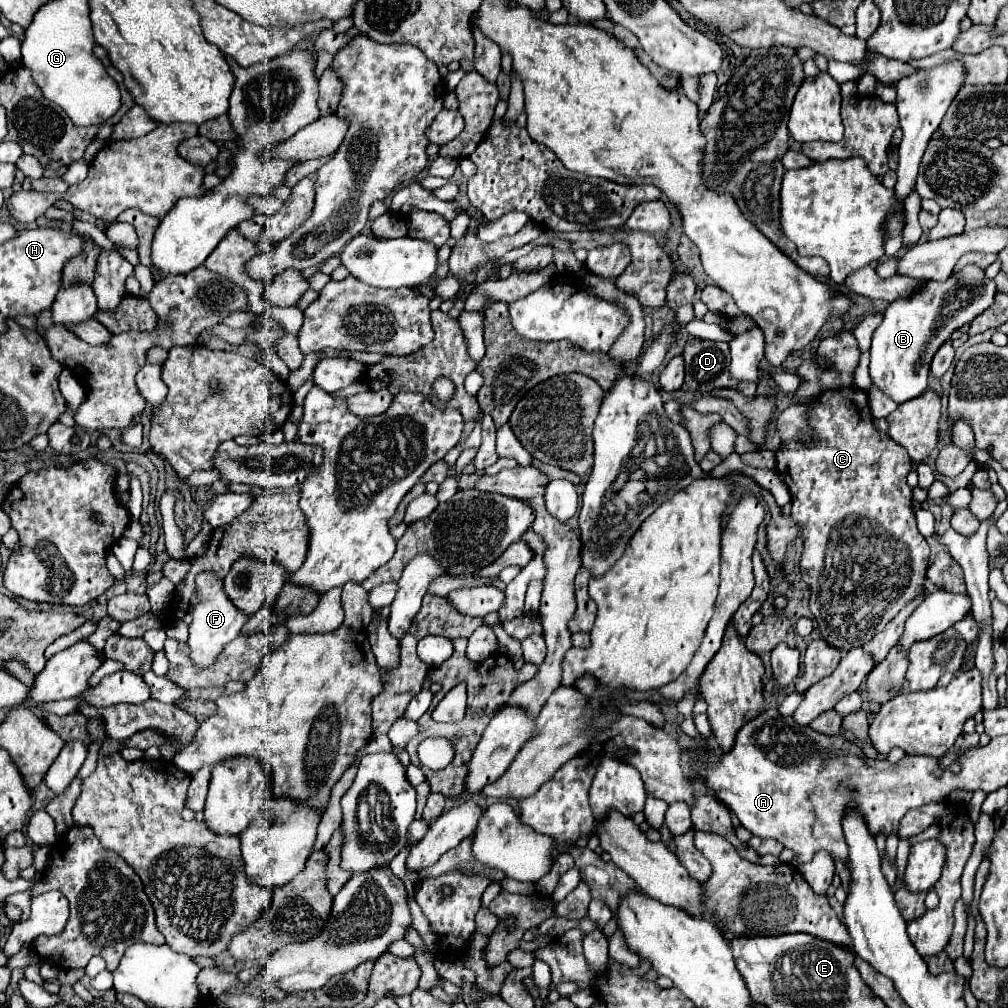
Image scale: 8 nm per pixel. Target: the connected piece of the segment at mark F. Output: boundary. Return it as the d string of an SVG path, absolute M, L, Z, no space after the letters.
M201 573L197 577L197 595L199 595L199 605L193 609L191 617L191 625L189 625L189 659L193 663L195 669L205 669L205 667L211 667L217 657L221 655L221 651L225 649L225 645L229 641L233 641L241 627L245 625L245 621L249 619L249 615L241 613L239 609L235 609L225 591L223 591L223 585L217 581L217 575L215 573Z

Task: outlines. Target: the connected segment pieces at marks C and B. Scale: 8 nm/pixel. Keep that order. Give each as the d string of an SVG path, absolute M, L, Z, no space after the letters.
M835 387L825 391L823 395L813 397L809 403L809 419L811 419L811 429L813 429L813 437L811 443L803 443L803 441L781 441L781 447L777 451L777 473L779 477L785 481L785 485L791 491L791 517L795 523L799 523L801 537L805 541L803 547L803 555L801 555L801 575L805 579L805 583L811 589L811 599L809 599L809 609L813 613L813 619L817 621L819 633L821 637L835 649L855 649L855 647L863 647L867 641L871 641L881 629L885 629L885 625L909 603L913 601L913 597L919 597L921 593L925 593L923 581L925 581L925 571L929 567L929 545L925 541L925 537L919 533L917 523L915 523L915 513L911 507L911 487L907 485L907 473L911 471L911 459L905 453L905 449L901 445L897 445L895 441L891 441L885 433L877 431L873 425L873 417L869 411L869 403L867 403L867 391L859 389L859 387Z
M969 263L959 275L951 273L947 281L925 281L909 297L895 299L883 313L883 321L873 333L871 343L871 381L897 403L919 397L927 389L929 365L937 349L949 341L955 329L969 325L977 315L993 305L997 285L985 277L985 269Z

